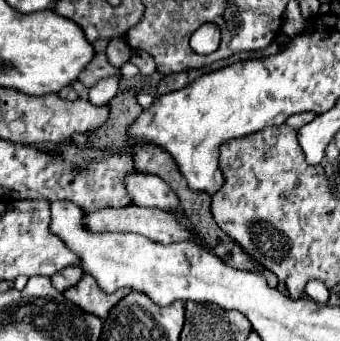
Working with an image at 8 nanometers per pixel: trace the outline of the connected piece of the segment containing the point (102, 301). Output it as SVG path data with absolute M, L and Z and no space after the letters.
M85 273L81 277L81 281L75 287L69 287L67 293L63 293L69 301L73 301L75 305L79 305L81 309L87 309L87 313L95 313L97 317L105 319L107 313L111 311L111 307L121 301L125 295L129 293L129 289L117 289L115 293L105 293L103 289L99 289L97 281L93 279L93 275Z

